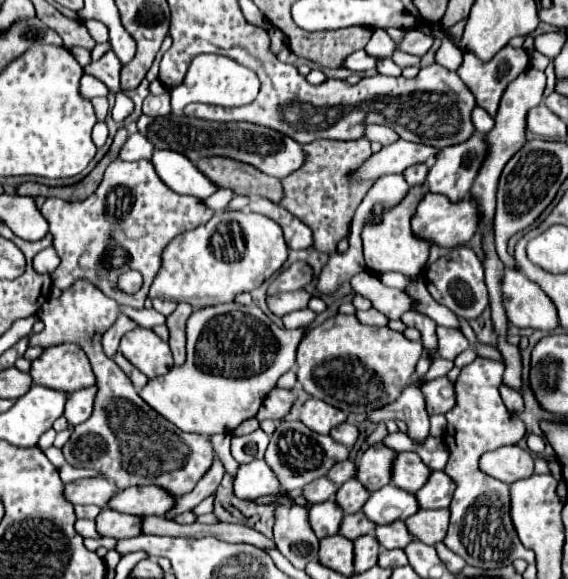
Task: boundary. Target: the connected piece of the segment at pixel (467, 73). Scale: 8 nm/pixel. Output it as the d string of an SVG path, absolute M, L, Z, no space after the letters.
M505 46L503 50L497 52L497 56L489 62L477 62L477 58L473 58L473 54L465 54L461 68L457 70L457 74L461 76L461 80L469 86L469 90L473 92L477 106L485 108L491 116L497 114L499 108L499 100L507 88L507 84L511 80L515 80L519 74L523 74L529 68L529 54L523 48L513 48L513 46Z

